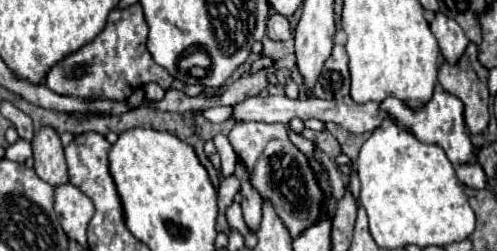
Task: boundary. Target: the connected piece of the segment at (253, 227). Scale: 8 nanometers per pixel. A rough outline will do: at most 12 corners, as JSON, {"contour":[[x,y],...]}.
{"contour":[[241,164],[235,176],[241,180],[245,224],[257,232],[261,224],[261,200],[249,184]]}

